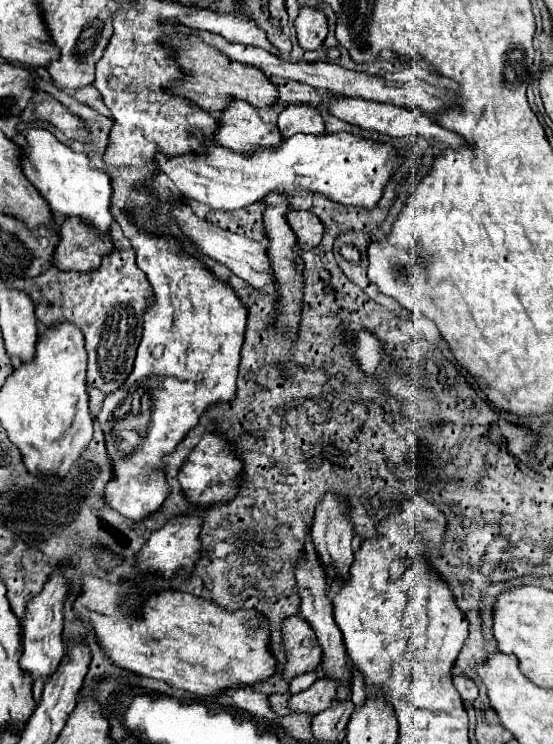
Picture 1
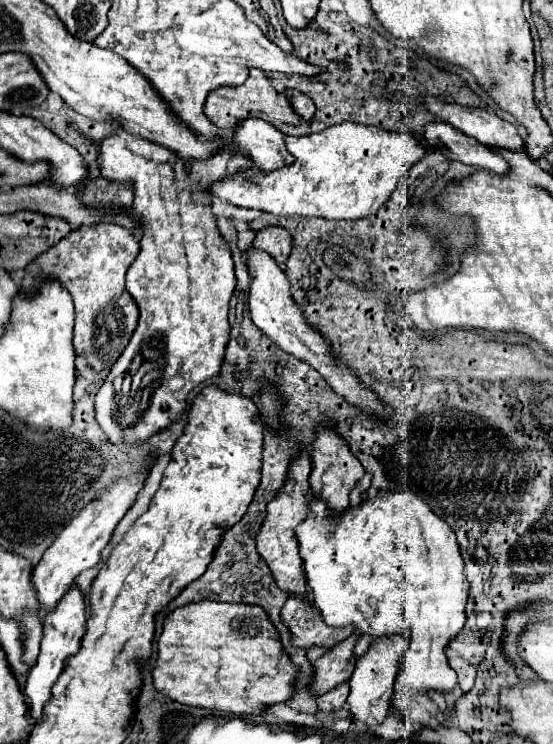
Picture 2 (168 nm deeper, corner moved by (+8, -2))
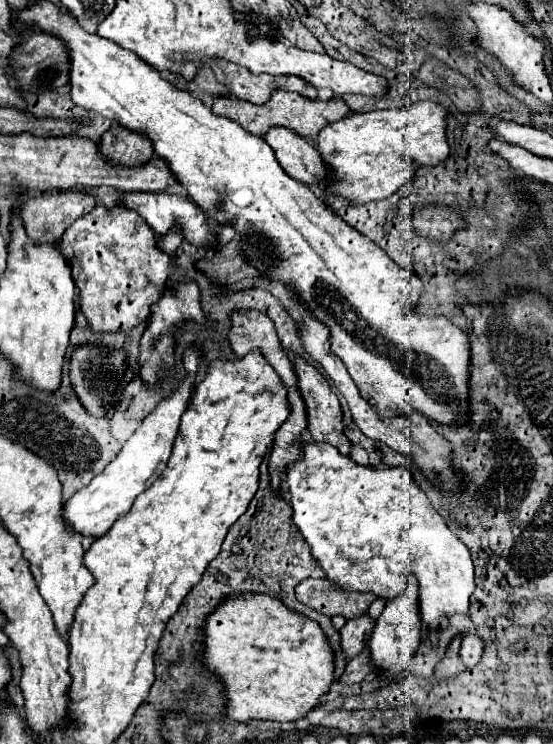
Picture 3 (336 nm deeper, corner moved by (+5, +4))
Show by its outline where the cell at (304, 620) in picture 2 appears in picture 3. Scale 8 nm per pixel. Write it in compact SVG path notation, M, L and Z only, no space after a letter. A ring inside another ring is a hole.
M313 577L299 583L295 587L295 593L301 603L307 603L309 607L329 617L341 613L347 619L363 615L375 599L375 595L367 593L339 591L339 587L335 587L335 583L331 583L329 579L313 579Z

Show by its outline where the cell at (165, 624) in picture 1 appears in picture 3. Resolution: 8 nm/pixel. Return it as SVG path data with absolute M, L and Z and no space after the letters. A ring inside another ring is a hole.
M235 595L229 597L215 613L207 617L203 627L205 631L205 665L215 671L225 687L229 697L227 715L237 723L247 723L251 719L269 719L269 721L297 721L303 719L313 707L319 705L319 697L329 693L335 673L335 657L329 645L327 635L321 625L305 615L291 611L283 601L269 595Z

